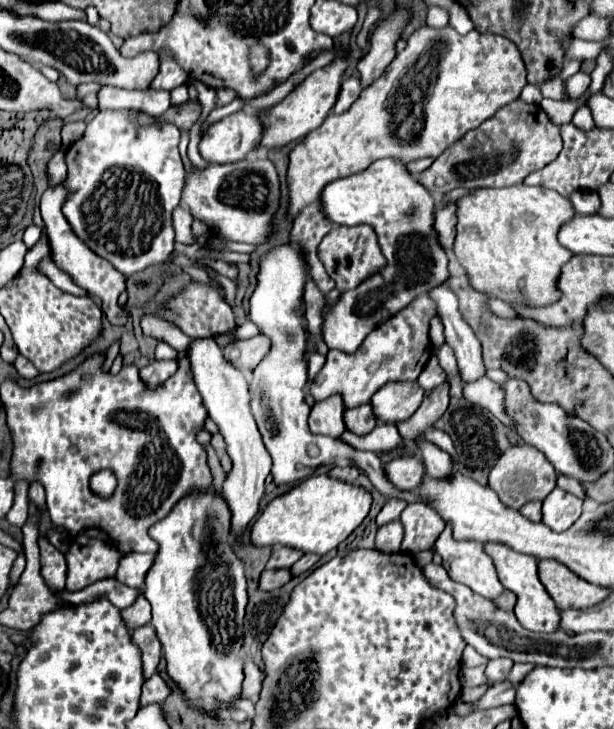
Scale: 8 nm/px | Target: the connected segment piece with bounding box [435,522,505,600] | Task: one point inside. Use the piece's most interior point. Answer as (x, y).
(466, 563)

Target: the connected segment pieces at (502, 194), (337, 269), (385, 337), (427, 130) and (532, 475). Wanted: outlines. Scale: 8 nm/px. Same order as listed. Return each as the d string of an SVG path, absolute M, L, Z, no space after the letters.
M509 186L509 188L481 188L473 194L457 200L457 238L455 238L455 256L469 276L473 290L499 298L507 304L525 304L525 306L549 306L561 298L557 288L557 278L565 262L571 260L573 252L563 248L557 240L557 232L563 224L575 216L571 202L559 192L549 188L535 186Z
M335 226L319 244L319 260L323 262L327 274L335 280L337 290L345 292L345 290L353 290L357 288L367 276L379 272L385 264L377 236L373 232L371 226L355 226L355 228L343 228L343 226Z
M421 296L413 300L407 308L399 310L387 322L379 324L357 348L357 352L347 354L341 350L329 350L327 362L319 376L311 382L311 394L315 400L325 400L331 394L343 394L347 408L367 404L371 396L387 382L395 380L417 380L421 370L432 355L429 337L430 320L435 316L435 302L431 296Z
M421 26L407 38L405 50L395 56L387 70L373 84L363 88L361 96L347 114L331 114L317 130L309 132L305 140L291 150L287 170L291 218L295 218L299 210L307 204L319 202L321 192L329 182L359 174L379 158L399 156L405 158L405 162L425 156L437 158L445 152L447 146L451 146L469 130L477 128L481 122L491 118L501 106L509 104L511 100L517 100L519 92L527 84L525 76L527 70L517 46L503 36L481 34L477 30L471 30L469 34L461 36L451 26L443 30Z
M531 444L509 446L501 454L501 458L497 460L497 464L493 466L493 470L489 474L489 486L497 492L497 496L503 500L503 504L517 508L517 510L527 500L543 500L555 488L555 484L557 484L555 480L557 480L557 472L551 466L551 462L547 462L543 452L539 452Z

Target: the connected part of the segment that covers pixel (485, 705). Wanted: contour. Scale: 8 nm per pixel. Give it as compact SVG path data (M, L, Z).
M503 682L493 684L479 700L473 702L473 710L489 710L489 708L513 704L515 702L513 696L515 696L515 688L507 688L507 684Z

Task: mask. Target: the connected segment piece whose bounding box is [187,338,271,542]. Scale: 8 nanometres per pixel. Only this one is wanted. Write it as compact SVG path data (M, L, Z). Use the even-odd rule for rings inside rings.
M197 338L187 350L187 354L191 360L195 384L201 392L209 418L219 426L227 442L227 454L233 460L233 468L223 482L223 498L231 508L231 536L239 542L241 536L247 532L247 526L259 512L259 502L265 490L265 478L271 470L271 456L261 440L261 434L249 410L249 386L245 374L223 358L223 352L213 338Z

